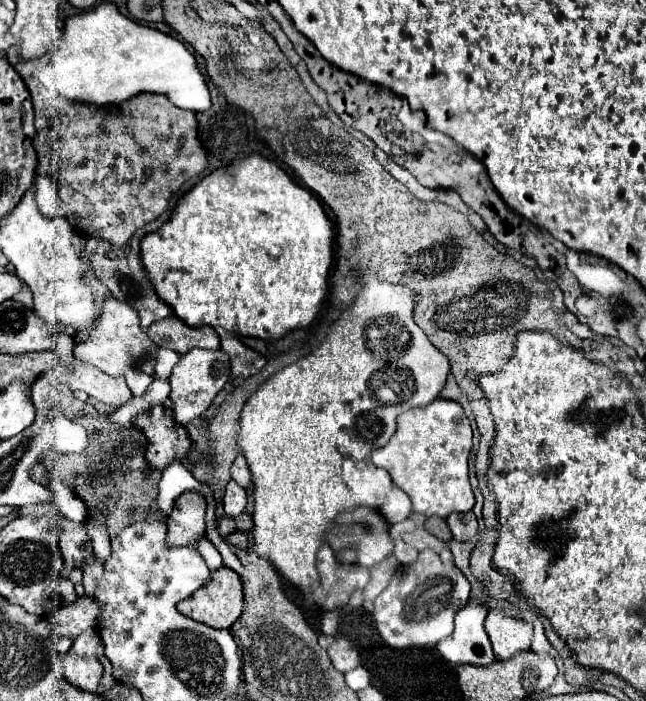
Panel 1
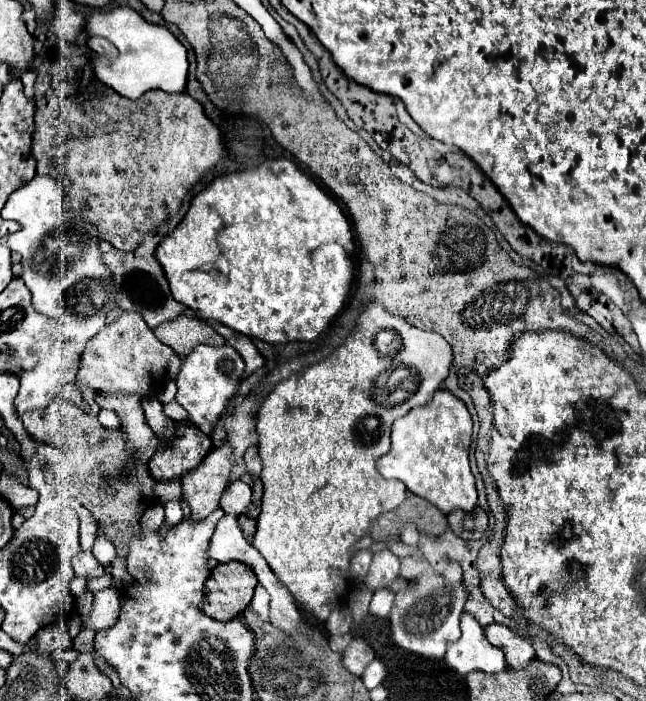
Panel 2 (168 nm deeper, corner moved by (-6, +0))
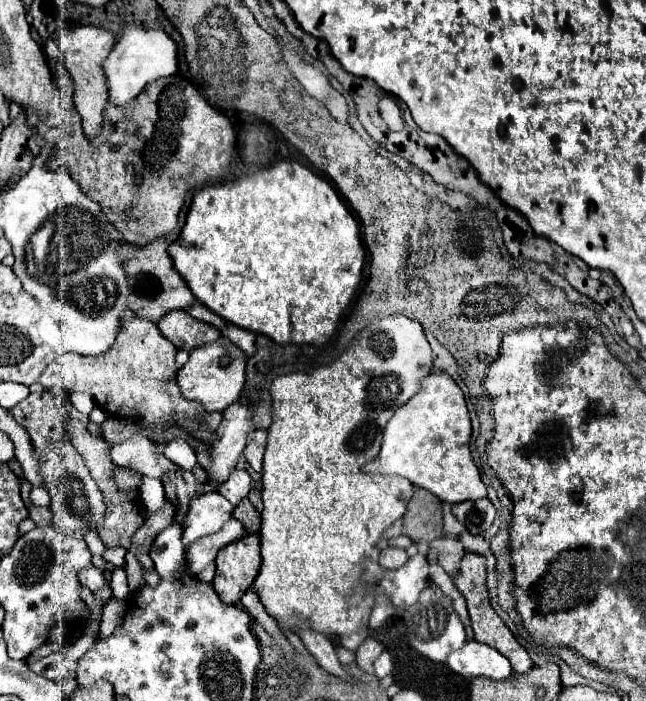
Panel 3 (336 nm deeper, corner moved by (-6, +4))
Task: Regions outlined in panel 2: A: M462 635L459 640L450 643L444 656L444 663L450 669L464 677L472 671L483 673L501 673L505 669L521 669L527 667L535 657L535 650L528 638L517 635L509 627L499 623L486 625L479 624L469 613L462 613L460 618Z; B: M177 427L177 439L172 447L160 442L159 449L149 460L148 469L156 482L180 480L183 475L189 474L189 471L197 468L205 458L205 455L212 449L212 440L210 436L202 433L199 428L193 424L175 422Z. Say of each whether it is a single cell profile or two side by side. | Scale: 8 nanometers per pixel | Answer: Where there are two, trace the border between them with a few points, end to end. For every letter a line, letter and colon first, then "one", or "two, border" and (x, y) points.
A: two, border (484, 628), (482, 630), (484, 636), (503, 653), (508, 667)
B: one

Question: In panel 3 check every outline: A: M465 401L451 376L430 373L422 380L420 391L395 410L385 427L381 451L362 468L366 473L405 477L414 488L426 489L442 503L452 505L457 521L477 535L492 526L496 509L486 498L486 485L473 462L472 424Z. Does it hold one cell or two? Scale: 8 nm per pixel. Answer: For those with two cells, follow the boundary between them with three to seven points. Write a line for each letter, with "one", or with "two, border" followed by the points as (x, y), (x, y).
A: two, border (485, 498), (463, 500), (452, 505)

